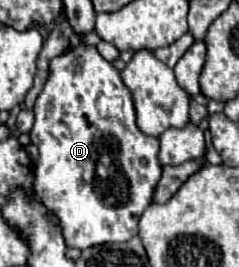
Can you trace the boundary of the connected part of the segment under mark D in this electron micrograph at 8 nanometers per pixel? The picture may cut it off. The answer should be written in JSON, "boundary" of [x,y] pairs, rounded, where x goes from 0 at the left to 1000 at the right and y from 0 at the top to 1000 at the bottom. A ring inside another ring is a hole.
{"boundary":[[[331,165],[322,180],[289,180],[280,195],[264,195],[255,210],[230,210],[213,232],[205,232],[205,285],[197,285],[197,307],[146,382],[146,404],[138,404],[138,427],[146,427],[146,464],[121,494],[138,539],[163,554],[163,599],[146,614],[146,727],[172,742],[172,757],[188,764],[188,779],[247,824],[247,846],[272,876],[272,906],[280,921],[297,929],[331,929],[331,936],[356,936],[372,921],[397,921],[397,914],[448,914],[448,906],[531,906],[548,884],[573,876],[573,831],[582,831],[582,809],[598,801],[598,787],[632,764],[632,734],[640,734],[640,704],[657,689],[657,674],[674,667],[674,614],[657,607],[657,569],[665,569],[665,524],[657,517],[632,517],[632,509],[607,509],[573,464],[565,464],[565,404],[556,404],[556,375],[548,375],[548,352],[531,337],[531,322],[515,315],[498,270],[481,262],[481,247],[464,232],[448,232],[397,172],[364,172],[364,165]],[[439,352],[439,360],[498,360],[515,375],[515,449],[498,442],[423,442],[414,412],[406,412],[406,375],[414,360]]]}

